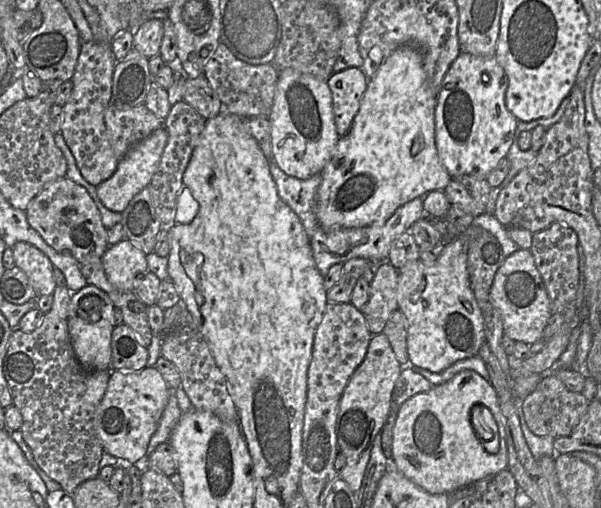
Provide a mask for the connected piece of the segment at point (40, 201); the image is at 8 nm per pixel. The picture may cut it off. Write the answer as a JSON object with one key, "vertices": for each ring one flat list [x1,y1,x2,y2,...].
{"vertices":[[67,177,46,185,26,209,29,225,56,251,70,254,80,265,98,261,109,247,107,229,99,209,83,186]]}

